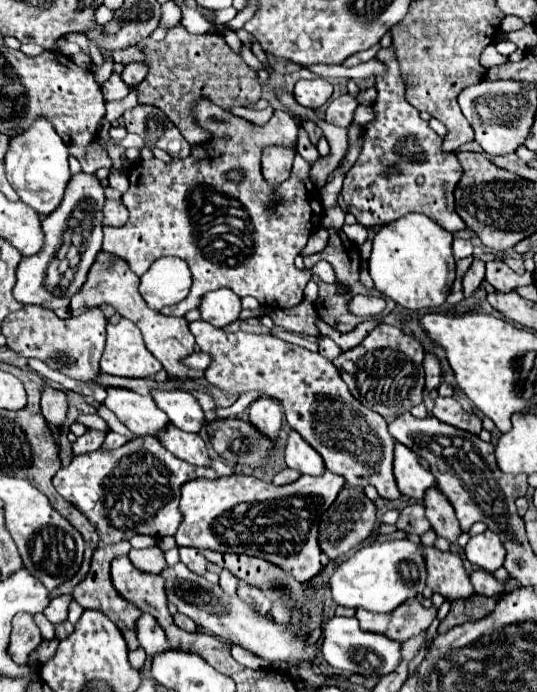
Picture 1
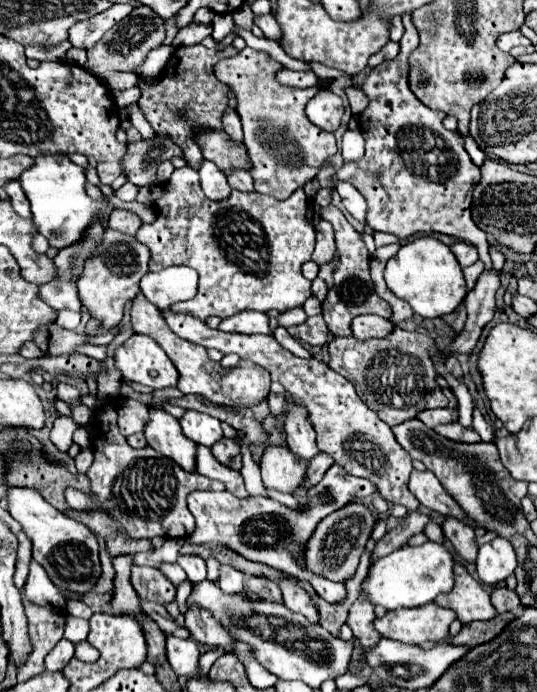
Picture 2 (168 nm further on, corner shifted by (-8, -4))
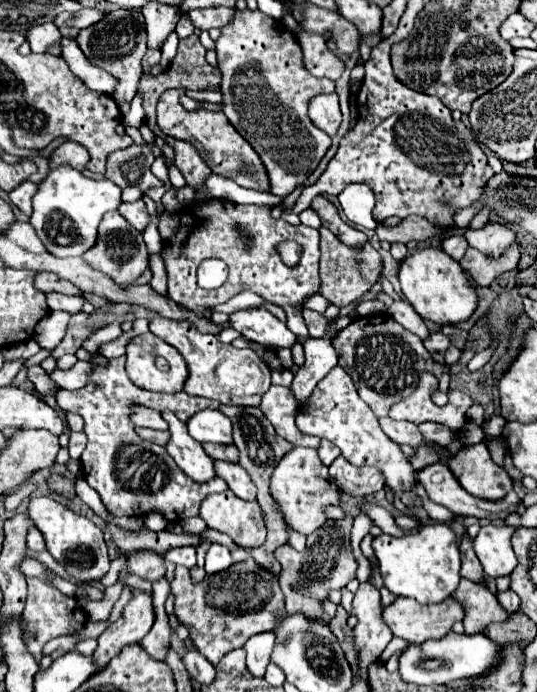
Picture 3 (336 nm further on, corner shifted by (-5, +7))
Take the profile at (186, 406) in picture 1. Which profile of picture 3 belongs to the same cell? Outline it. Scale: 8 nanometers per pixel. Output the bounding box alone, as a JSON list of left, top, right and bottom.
[186,409,232,443]

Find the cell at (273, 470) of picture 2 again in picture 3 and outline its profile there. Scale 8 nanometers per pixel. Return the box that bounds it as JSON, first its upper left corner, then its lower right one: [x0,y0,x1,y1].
[270,447,340,535]

